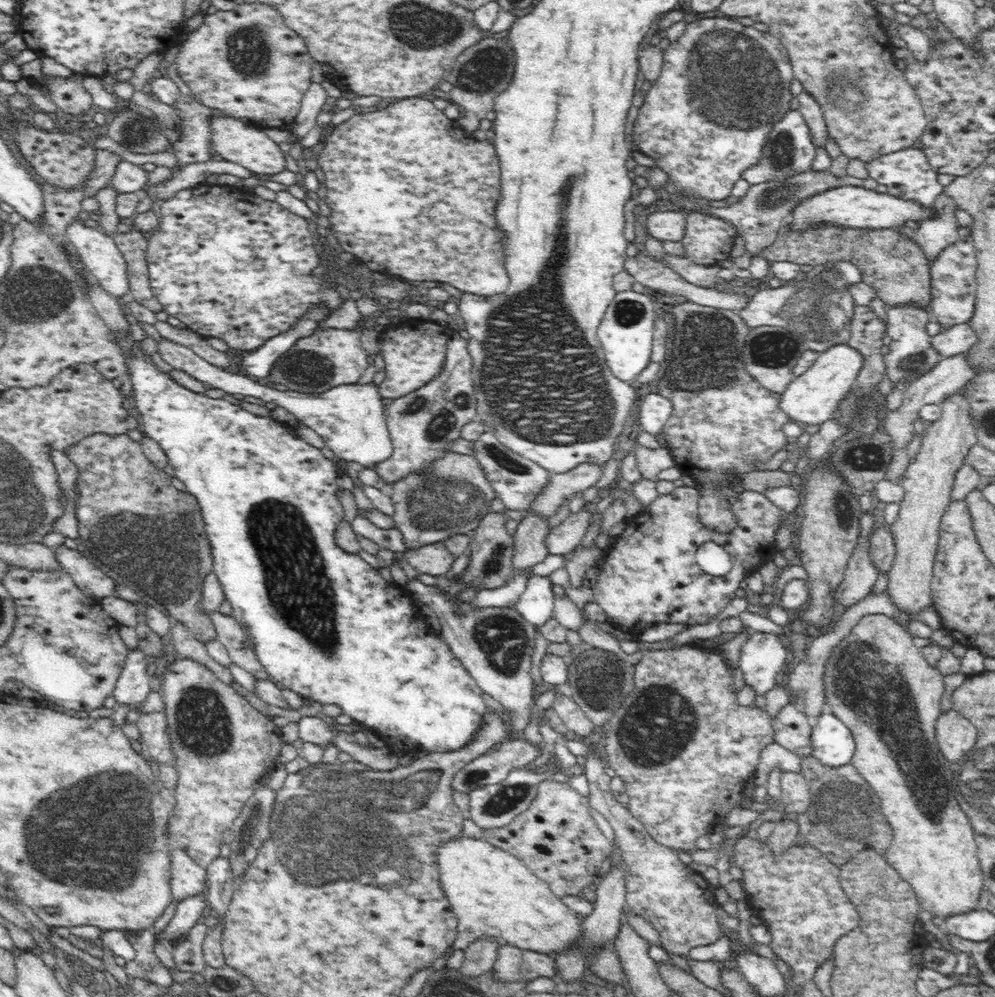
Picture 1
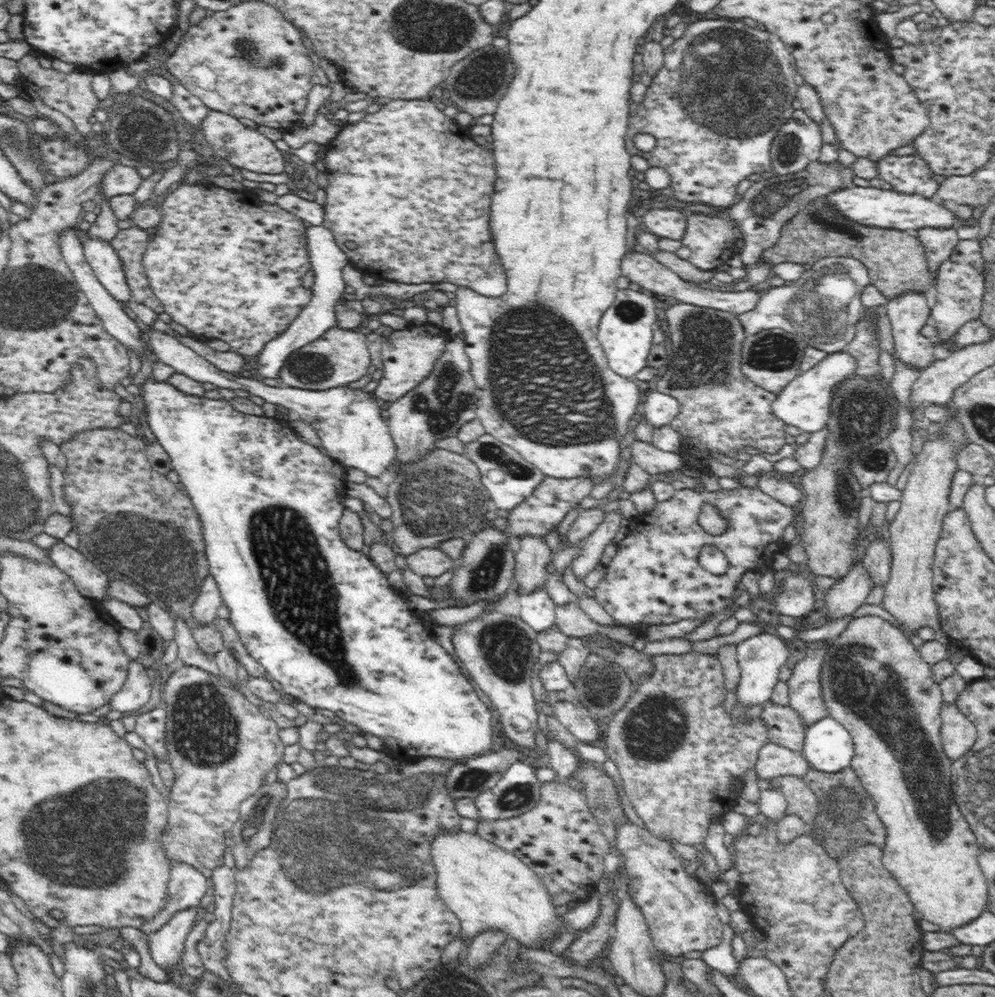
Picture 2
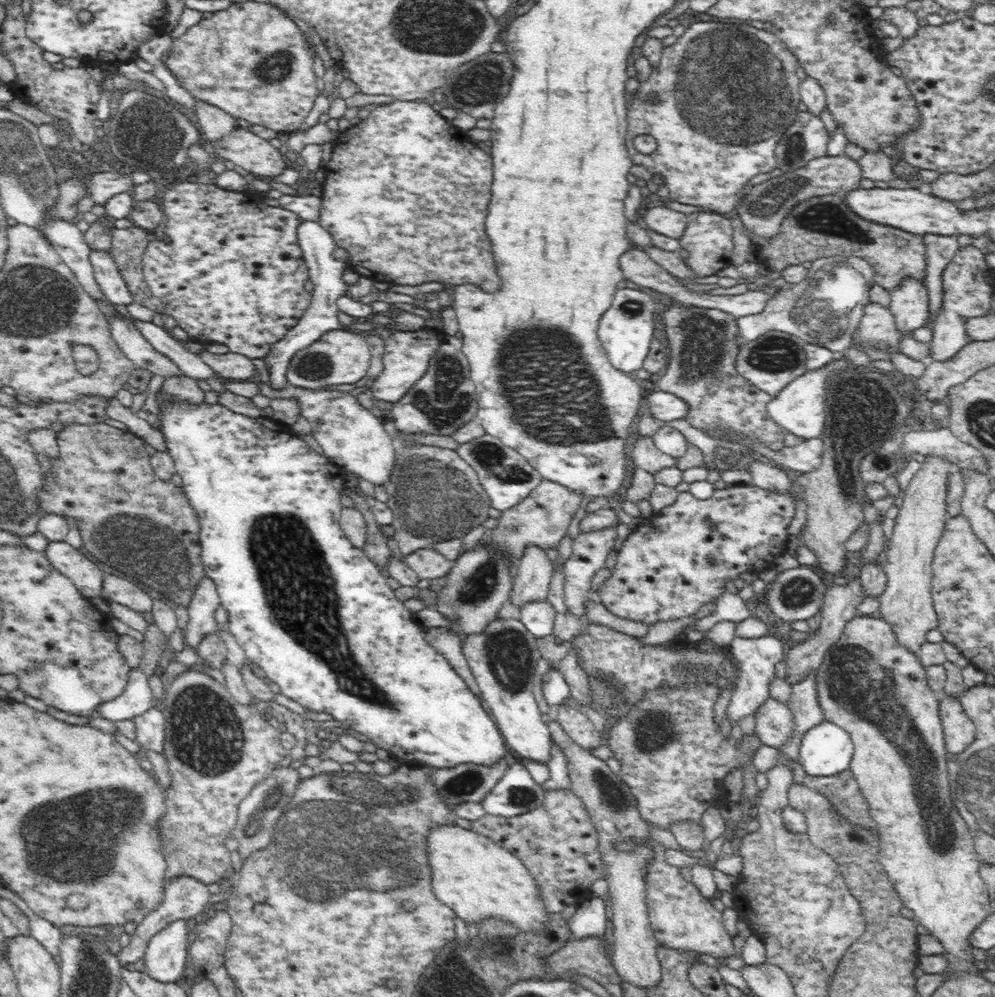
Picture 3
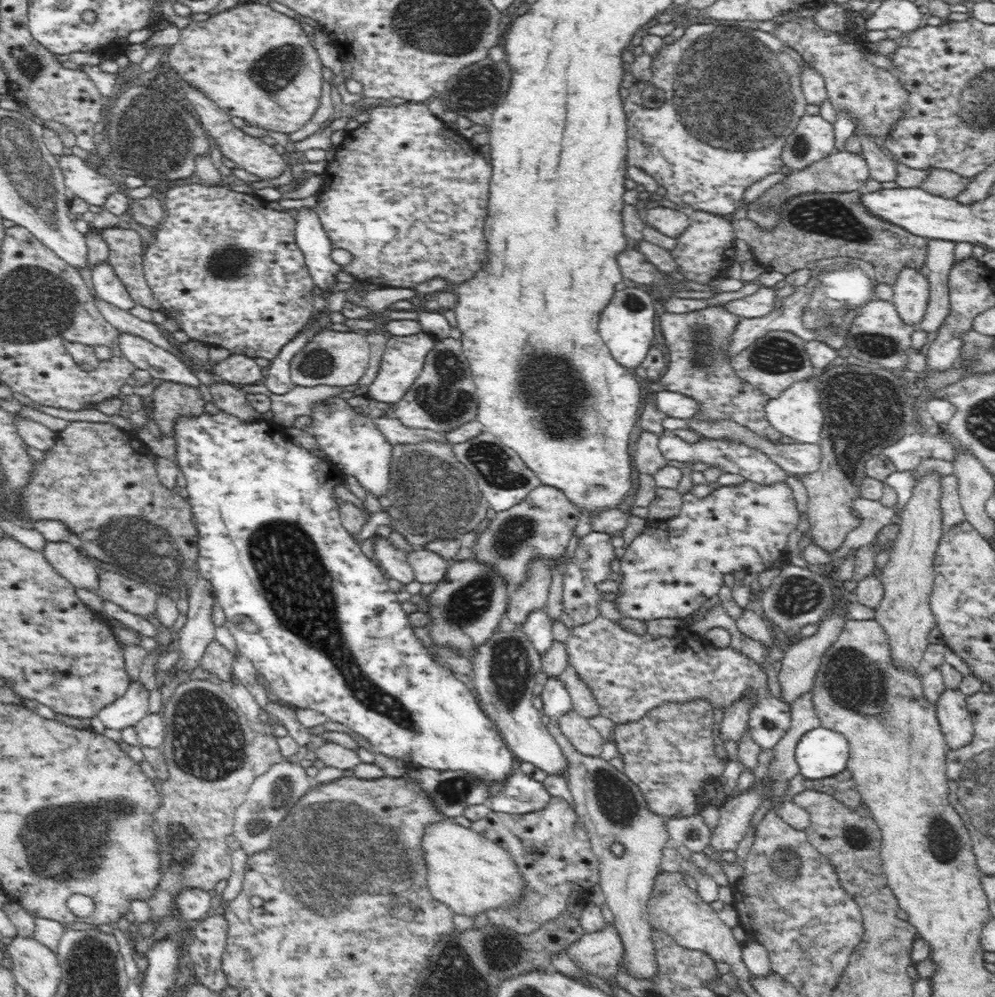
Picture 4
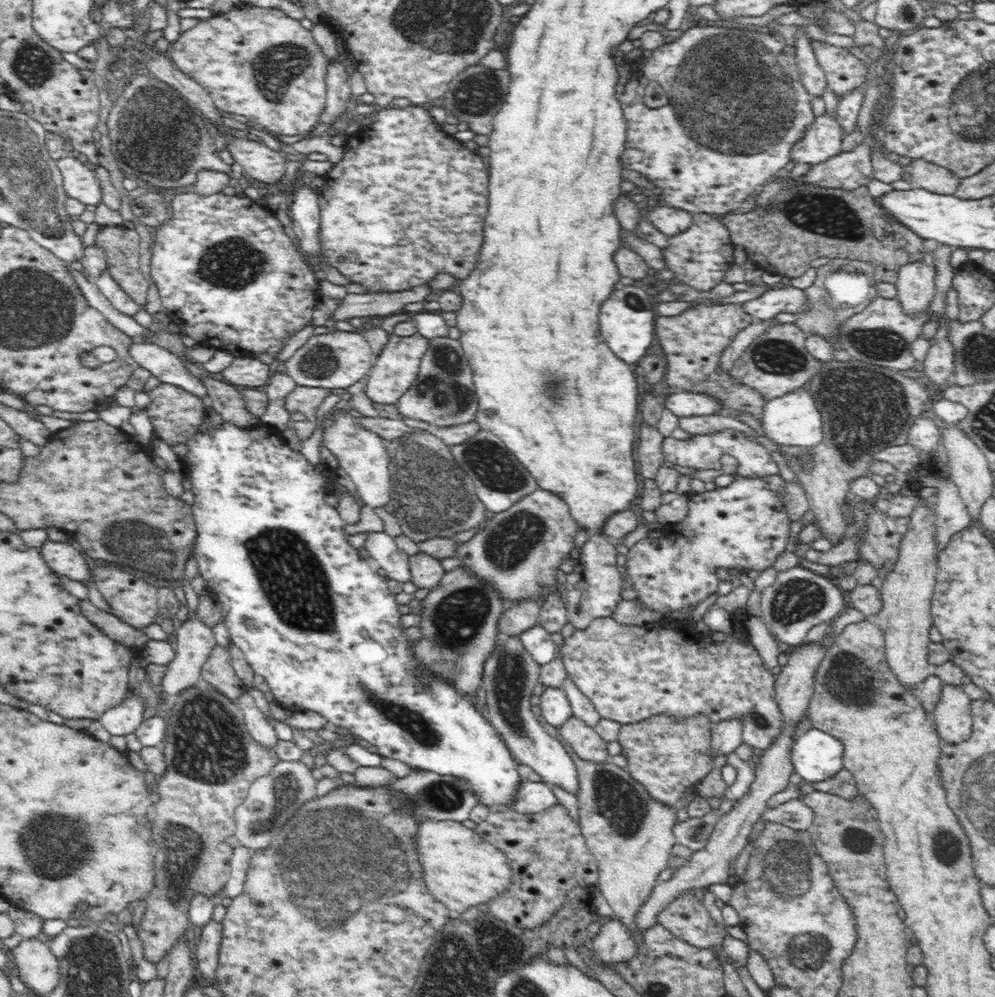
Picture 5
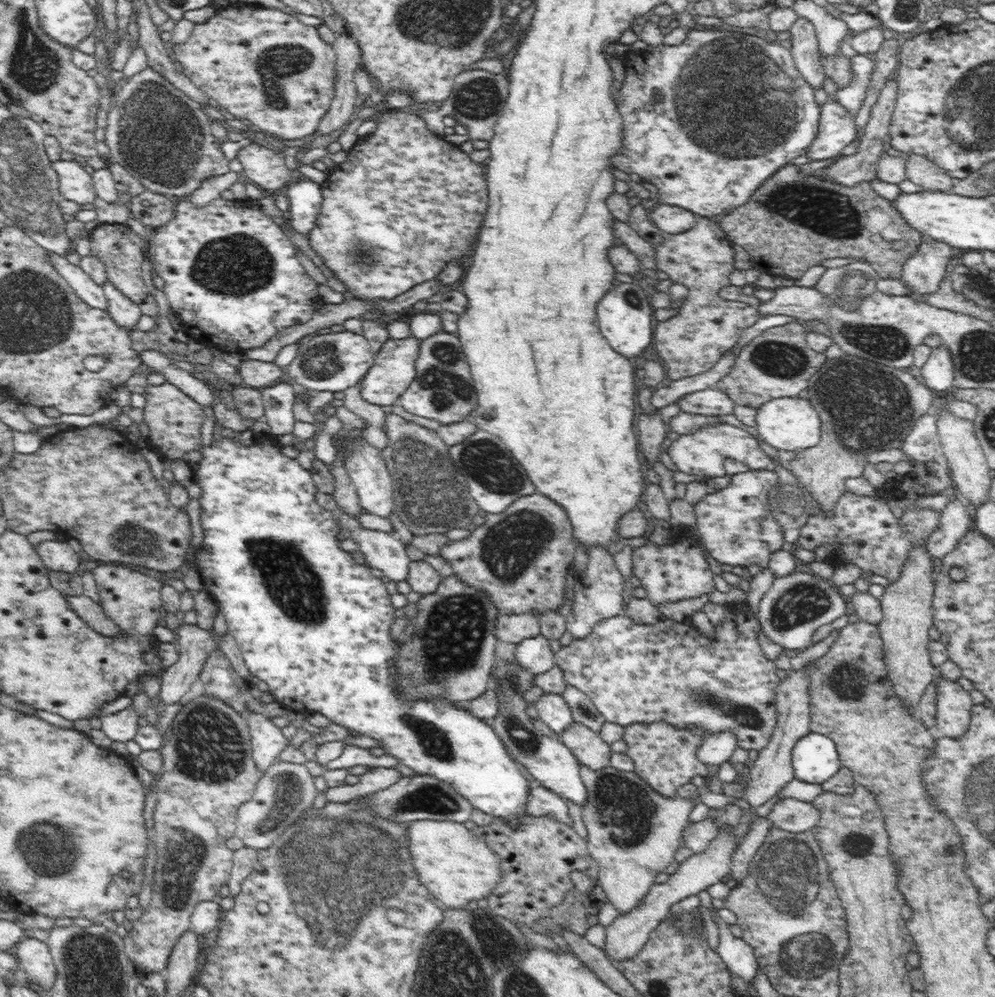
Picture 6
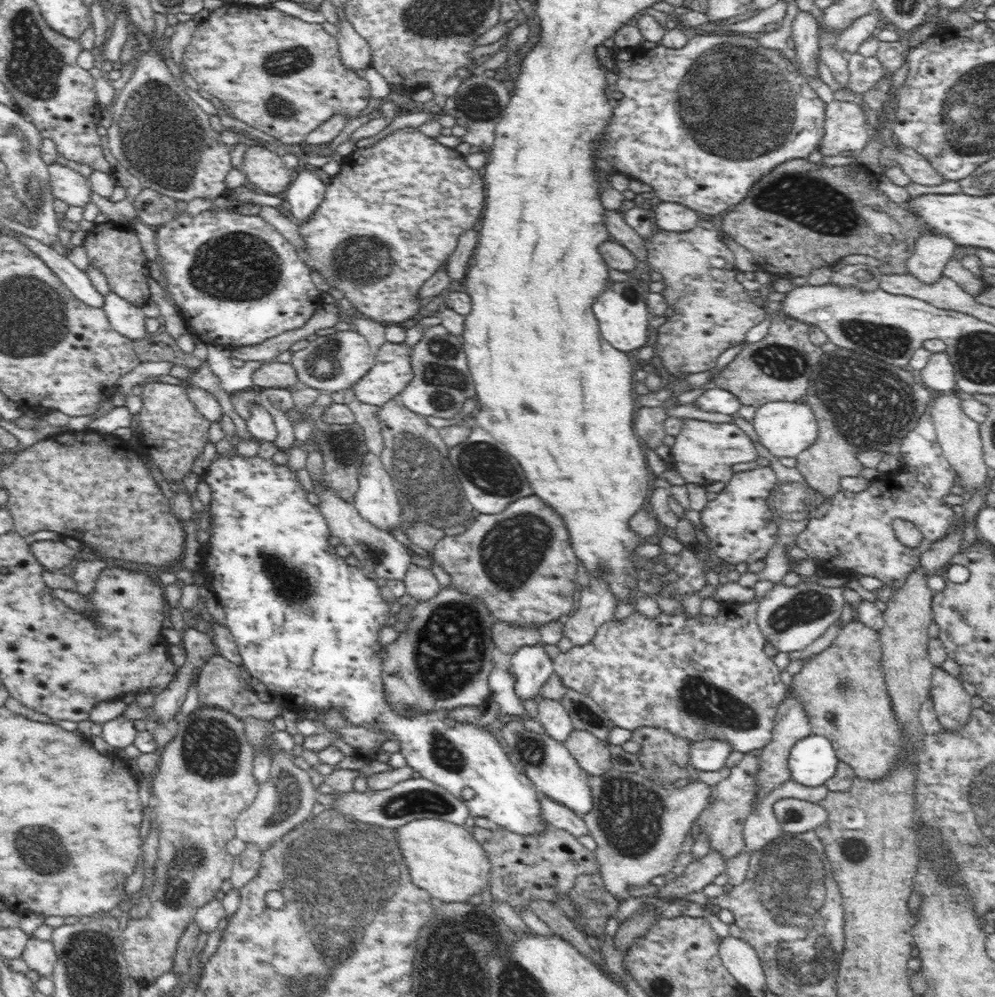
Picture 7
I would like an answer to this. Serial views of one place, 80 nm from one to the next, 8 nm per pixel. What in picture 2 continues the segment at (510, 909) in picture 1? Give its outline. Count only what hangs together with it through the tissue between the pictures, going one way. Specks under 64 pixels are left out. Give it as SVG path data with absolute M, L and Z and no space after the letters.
M461 830L440 832L434 836L434 842L431 843L430 856L431 862L434 863L435 886L438 887L438 895L446 907L459 919L460 935L463 940L472 940L482 931L506 931L508 939L514 939L528 946L550 939L552 935L557 934L558 930L561 934L566 930L563 916L559 916L550 893L538 875L515 854L492 844L478 833Z

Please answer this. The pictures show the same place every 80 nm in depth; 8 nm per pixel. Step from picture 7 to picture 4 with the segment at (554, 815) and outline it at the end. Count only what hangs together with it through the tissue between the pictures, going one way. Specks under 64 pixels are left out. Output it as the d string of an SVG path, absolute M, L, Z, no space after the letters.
M515 769L488 798L487 805L494 812L506 814L526 814L546 808L551 795L544 785Z

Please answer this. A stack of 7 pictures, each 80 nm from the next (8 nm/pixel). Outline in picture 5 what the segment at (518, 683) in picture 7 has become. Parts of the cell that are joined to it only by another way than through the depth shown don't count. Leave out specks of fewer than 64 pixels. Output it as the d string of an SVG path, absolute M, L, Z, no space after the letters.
M540 622L525 630L519 637L524 648L540 666L550 662L557 655L558 646L554 644L552 635L542 627Z

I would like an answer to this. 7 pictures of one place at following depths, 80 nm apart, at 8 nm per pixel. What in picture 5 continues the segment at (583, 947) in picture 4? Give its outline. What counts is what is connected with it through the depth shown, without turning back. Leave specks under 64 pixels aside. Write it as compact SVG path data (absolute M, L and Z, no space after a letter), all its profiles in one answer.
M615 918L606 920L606 924L600 928L598 936L594 936L590 940L588 948L597 962L609 967L616 963L632 960L639 951L638 943L634 941L634 935L630 929L626 929Z

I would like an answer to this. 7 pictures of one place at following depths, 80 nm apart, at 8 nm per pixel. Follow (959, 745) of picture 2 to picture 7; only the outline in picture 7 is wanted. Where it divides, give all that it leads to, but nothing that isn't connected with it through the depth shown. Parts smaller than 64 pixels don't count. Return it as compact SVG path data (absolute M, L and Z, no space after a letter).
M940 667L933 670L929 696L934 703L937 720L950 732L968 723L973 710L973 696L964 691L961 678Z

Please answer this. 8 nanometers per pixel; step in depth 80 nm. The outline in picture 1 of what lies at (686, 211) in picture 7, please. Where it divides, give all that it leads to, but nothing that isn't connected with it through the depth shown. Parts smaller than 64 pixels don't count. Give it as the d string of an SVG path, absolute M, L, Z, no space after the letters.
M659 210L647 214L646 230L648 235L662 242L682 241L686 229L686 214L680 211Z

